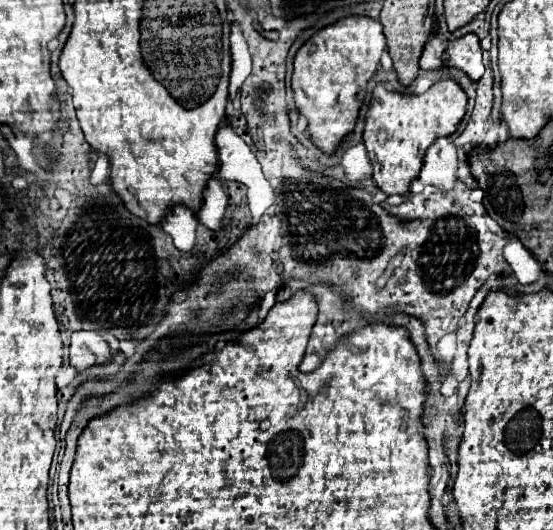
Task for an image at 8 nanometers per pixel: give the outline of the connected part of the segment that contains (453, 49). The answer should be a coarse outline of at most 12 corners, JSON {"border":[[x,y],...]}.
{"border":[[476,34],[432,36],[420,68],[454,66],[478,82],[484,74]]}

